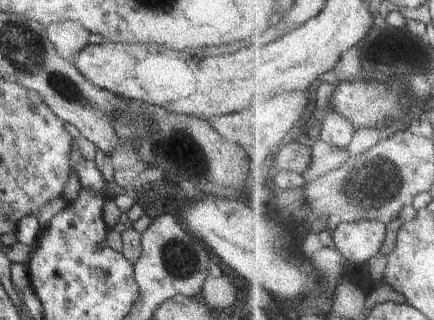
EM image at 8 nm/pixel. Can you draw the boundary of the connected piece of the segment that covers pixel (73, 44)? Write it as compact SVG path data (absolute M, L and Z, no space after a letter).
M59 21L46 26L47 36L53 43L57 54L72 62L76 54L88 45L91 34L80 22Z

